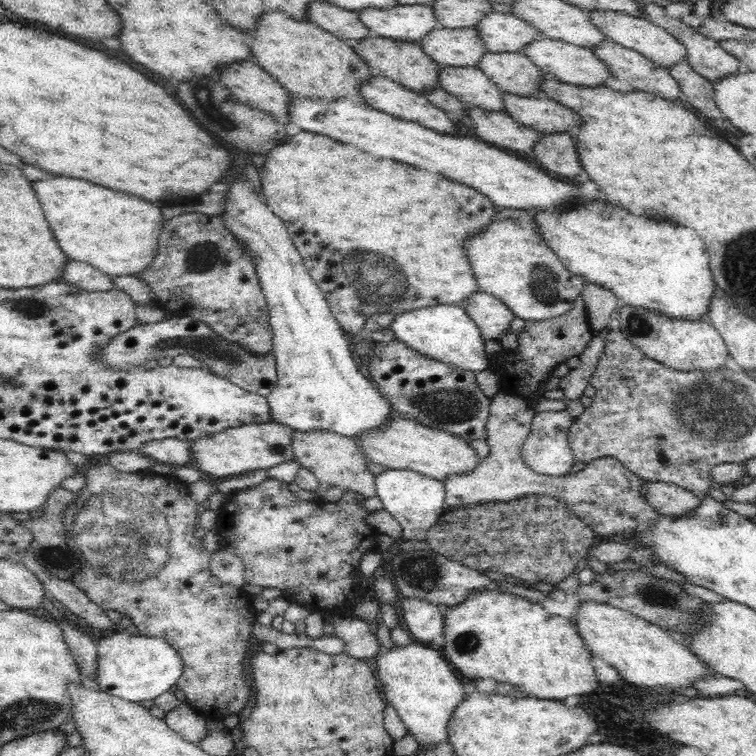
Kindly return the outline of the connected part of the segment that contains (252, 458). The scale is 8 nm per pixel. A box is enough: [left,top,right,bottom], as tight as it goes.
[190,422,294,478]

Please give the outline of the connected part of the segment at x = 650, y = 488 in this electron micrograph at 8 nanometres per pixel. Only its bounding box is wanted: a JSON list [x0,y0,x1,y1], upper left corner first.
[644,481,701,517]

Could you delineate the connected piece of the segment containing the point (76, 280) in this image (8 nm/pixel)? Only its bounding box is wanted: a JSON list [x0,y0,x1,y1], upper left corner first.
[60,260,116,291]

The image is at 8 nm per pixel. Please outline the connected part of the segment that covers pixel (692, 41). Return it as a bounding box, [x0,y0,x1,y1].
[640,2,743,82]

